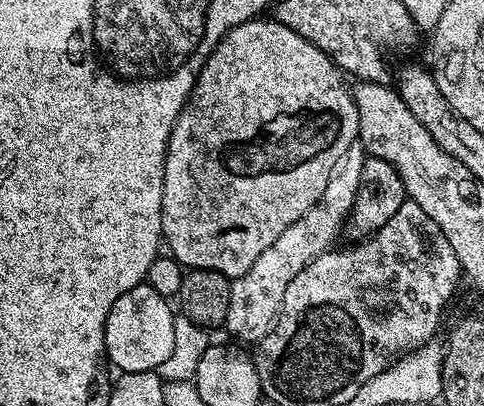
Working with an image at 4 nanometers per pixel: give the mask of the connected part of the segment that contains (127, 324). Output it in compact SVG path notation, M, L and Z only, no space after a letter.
M126 292L116 298L112 310L106 319L106 354L109 363L118 367L119 373L125 372L153 372L161 369L163 362L172 354L174 345L174 322L176 312L170 309L171 301L167 297L156 293L154 300L130 300Z

